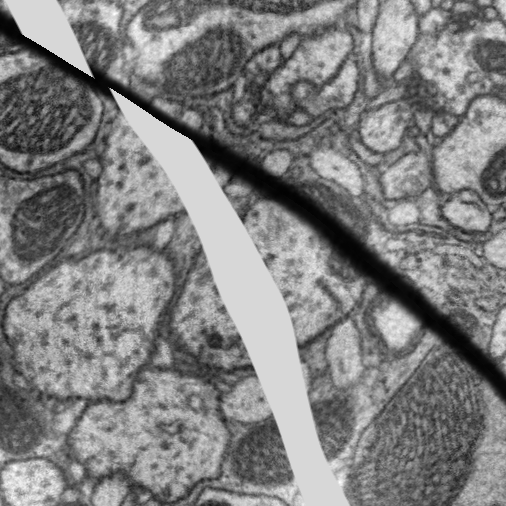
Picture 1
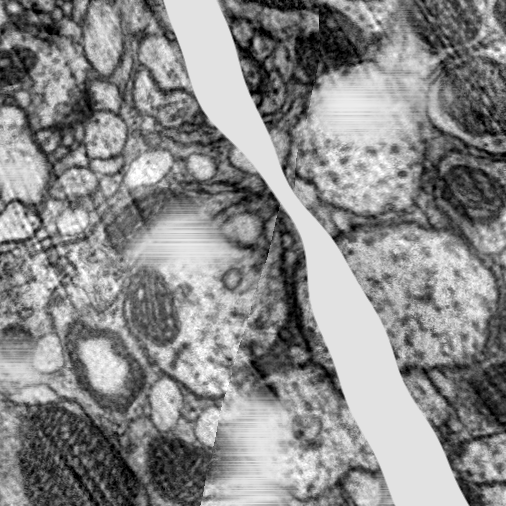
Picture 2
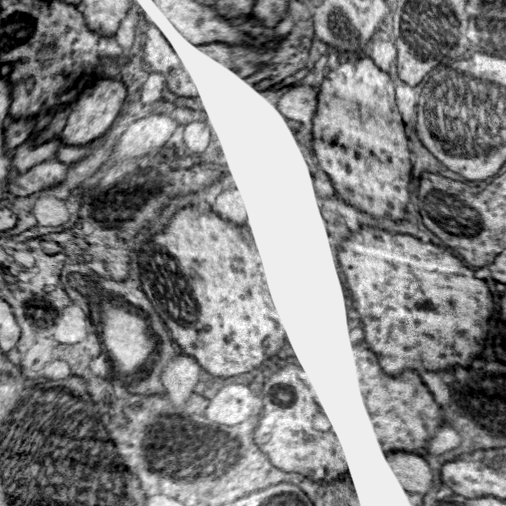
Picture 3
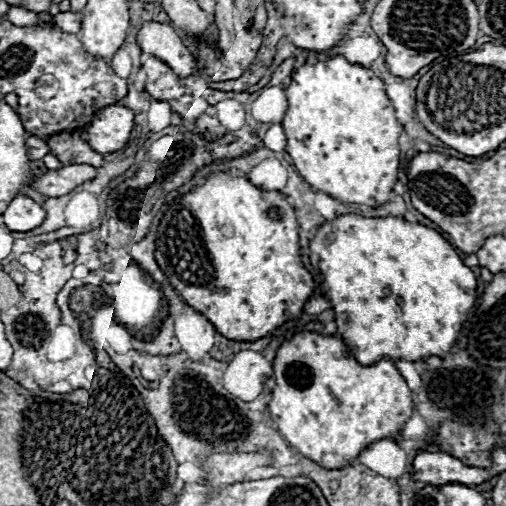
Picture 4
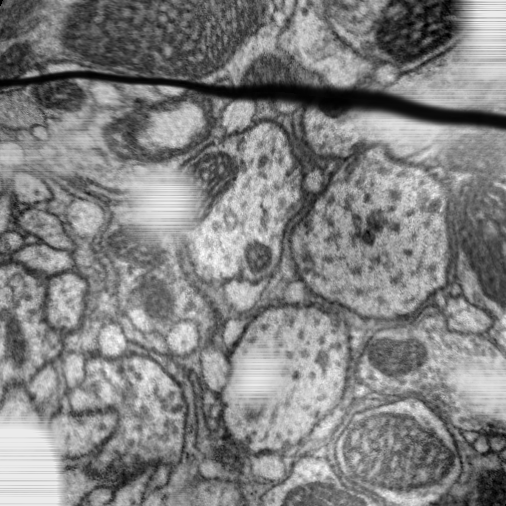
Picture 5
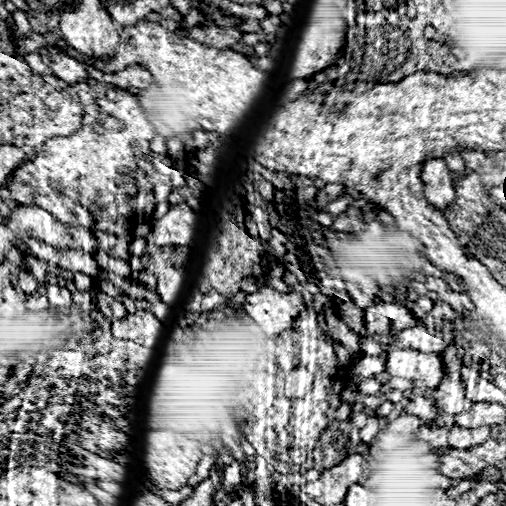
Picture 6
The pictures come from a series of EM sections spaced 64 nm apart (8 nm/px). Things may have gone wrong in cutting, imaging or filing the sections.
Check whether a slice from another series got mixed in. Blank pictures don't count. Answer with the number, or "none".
6

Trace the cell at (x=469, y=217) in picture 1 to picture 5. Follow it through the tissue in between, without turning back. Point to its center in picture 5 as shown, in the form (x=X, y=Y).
(x=29, y=188)

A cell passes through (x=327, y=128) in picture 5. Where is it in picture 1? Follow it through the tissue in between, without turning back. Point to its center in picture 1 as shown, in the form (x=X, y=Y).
(x=124, y=436)

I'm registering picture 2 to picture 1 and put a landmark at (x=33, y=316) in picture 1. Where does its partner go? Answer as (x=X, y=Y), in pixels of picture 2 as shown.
(x=472, y=288)

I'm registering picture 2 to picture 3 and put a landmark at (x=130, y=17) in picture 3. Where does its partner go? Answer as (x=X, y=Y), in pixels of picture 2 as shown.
(x=123, y=52)

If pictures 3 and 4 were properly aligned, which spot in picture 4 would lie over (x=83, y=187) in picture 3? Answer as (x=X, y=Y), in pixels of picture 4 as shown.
(x=119, y=191)

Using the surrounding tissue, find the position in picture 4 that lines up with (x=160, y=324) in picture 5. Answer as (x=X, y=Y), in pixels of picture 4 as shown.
(x=208, y=107)

